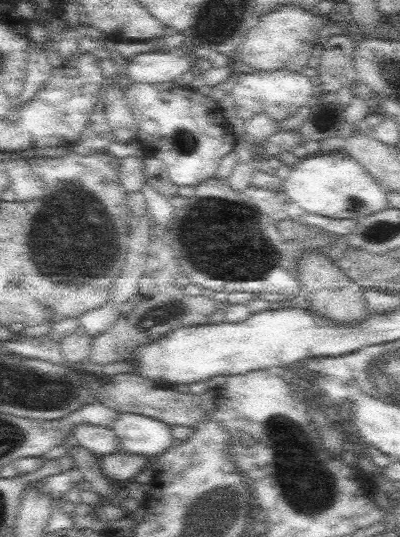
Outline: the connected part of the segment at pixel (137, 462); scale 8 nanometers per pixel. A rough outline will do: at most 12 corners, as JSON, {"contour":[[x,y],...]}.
{"contour":[[113,452],[100,467],[113,483],[133,481],[150,458]]}

